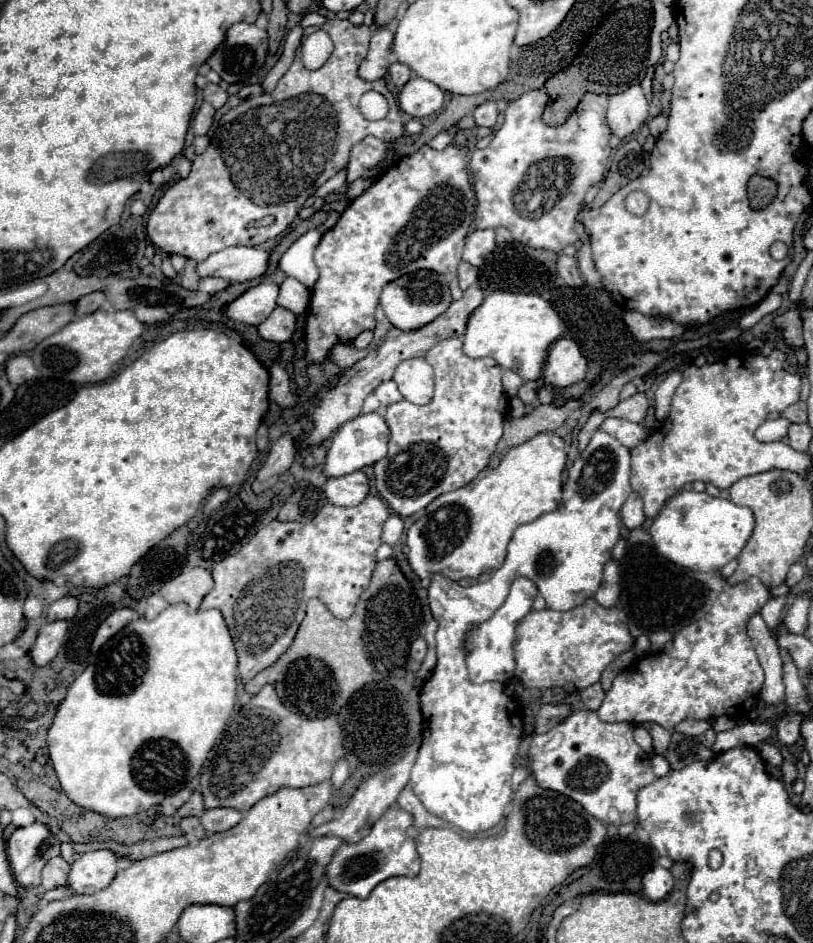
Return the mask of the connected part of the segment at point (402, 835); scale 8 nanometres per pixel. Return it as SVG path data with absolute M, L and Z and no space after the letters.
M392 805L372 825L370 833L358 843L342 843L326 867L326 881L334 891L366 899L372 889L390 877L416 877L420 871L420 857L416 839L408 833L412 829L412 813Z

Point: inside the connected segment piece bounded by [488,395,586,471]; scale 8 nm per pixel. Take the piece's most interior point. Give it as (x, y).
(545, 417)

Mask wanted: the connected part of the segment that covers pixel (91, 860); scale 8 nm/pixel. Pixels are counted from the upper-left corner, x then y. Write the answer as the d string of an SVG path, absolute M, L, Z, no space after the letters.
M96 849L92 853L84 853L72 863L68 885L78 895L90 895L94 891L100 891L112 883L118 873L120 861L122 855L110 849Z

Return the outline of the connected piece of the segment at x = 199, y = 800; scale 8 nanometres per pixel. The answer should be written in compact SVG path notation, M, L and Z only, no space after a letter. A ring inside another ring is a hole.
M194 791L192 797L178 809L178 813L182 817L188 817L188 815L194 815L194 817L200 817L204 813L204 797L200 791Z

